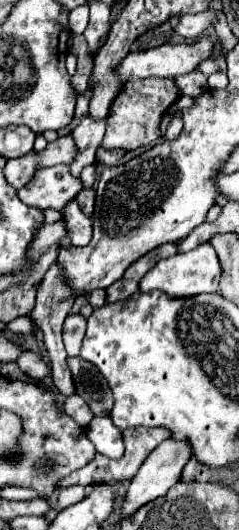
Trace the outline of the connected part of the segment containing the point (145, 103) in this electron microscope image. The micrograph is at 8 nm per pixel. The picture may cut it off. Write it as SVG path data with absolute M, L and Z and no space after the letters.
M131 78L123 84L117 96L117 108L111 106L107 116L107 130L101 145L107 150L121 148L125 152L137 150L141 146L153 144L161 138L161 118L169 110L169 106L181 96L175 78Z

